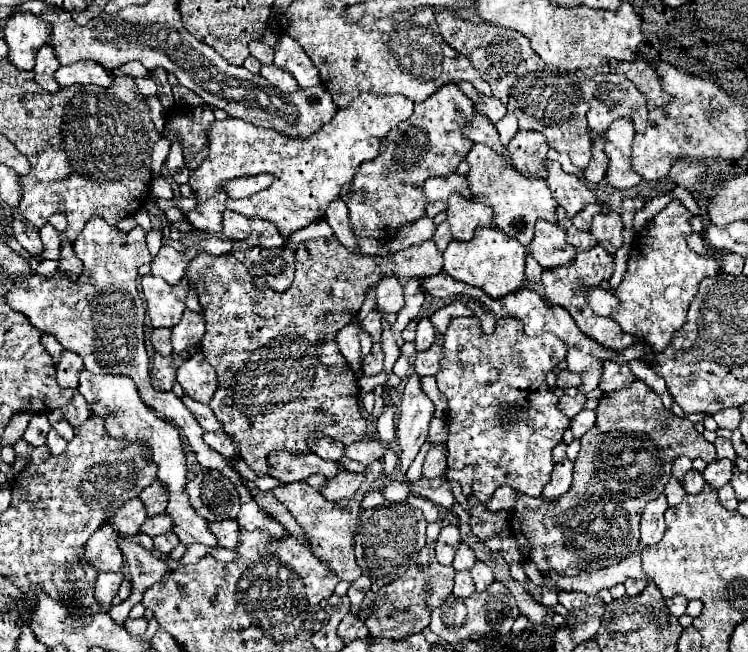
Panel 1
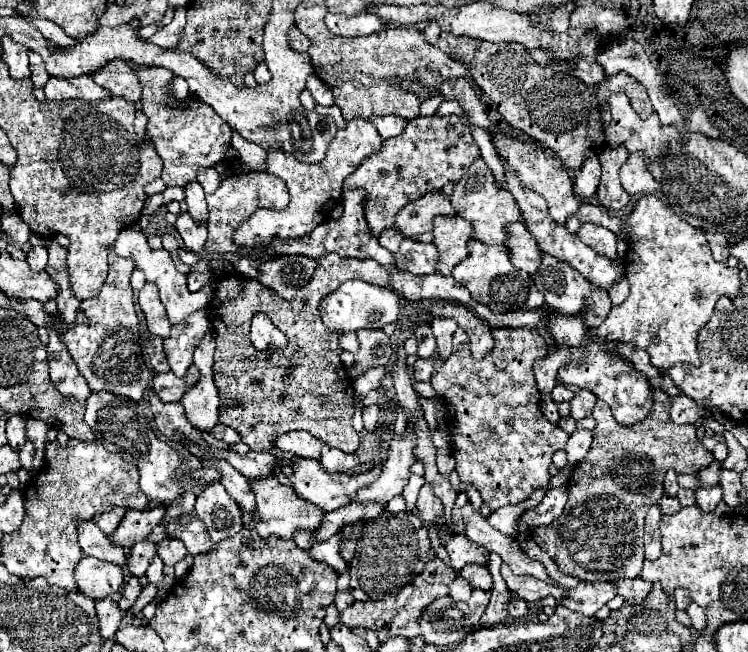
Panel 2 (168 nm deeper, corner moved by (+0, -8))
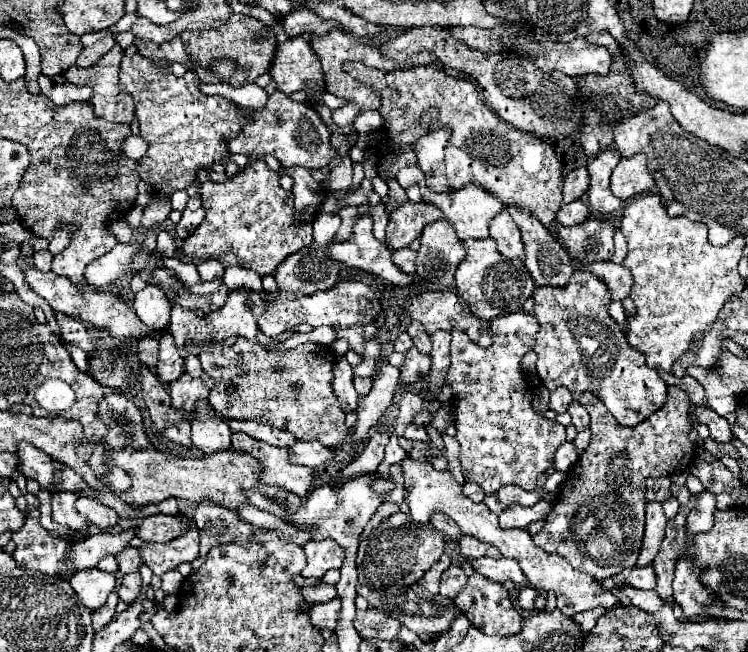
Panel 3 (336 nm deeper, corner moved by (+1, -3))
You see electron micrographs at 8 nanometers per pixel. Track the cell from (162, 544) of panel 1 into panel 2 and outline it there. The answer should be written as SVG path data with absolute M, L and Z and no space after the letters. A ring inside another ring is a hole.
M164 538L162 542L156 544L156 554L162 558L162 562L166 566L174 566L176 562L186 558L188 550L184 548L184 542L180 542L176 538Z

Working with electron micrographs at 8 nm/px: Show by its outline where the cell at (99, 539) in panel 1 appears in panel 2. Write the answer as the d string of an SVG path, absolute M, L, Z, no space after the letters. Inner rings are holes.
M86 556L76 566L76 584L82 594L104 600L122 588L124 572L120 566Z

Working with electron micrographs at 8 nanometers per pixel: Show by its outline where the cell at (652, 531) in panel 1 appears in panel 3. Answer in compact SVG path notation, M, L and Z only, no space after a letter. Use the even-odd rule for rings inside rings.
M649 501L645 509L647 509L647 521L645 521L643 547L641 547L641 553L637 559L639 567L649 565L655 559L655 555L659 553L659 547L661 547L663 537L665 537L665 523L667 523L663 509L661 509L661 503Z

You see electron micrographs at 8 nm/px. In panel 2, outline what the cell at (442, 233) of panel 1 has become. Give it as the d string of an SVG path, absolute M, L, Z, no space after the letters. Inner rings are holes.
M404 238L396 252L396 262L400 270L424 276L436 270L436 252L438 250L434 244L420 244L412 242L410 238Z

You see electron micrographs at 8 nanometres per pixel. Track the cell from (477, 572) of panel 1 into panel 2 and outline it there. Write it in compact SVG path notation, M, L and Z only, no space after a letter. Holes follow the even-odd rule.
M474 590L472 592L472 596L468 600L468 610L470 610L468 618L470 618L470 624L476 626L480 622L482 614L484 614L484 610L488 606L488 602L490 602L490 592L484 592L484 590Z

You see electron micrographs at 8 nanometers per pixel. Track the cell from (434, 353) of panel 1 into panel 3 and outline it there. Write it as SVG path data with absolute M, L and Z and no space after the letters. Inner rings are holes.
M411 347L405 353L405 363L401 365L401 381L403 383L415 383L427 377L431 367L431 357L417 351L417 347Z

